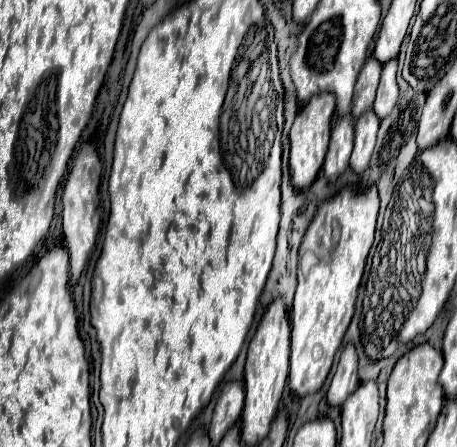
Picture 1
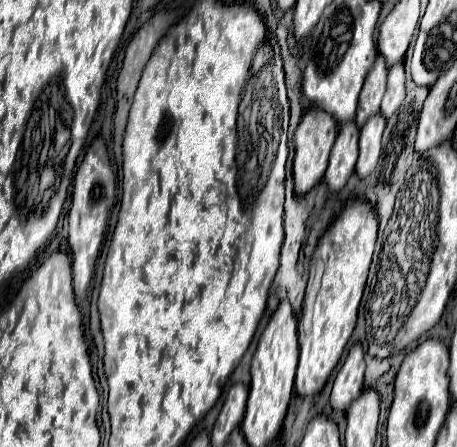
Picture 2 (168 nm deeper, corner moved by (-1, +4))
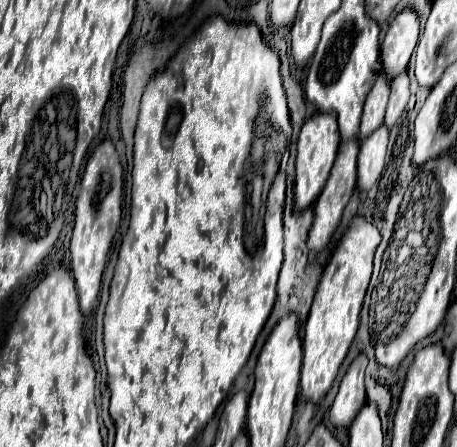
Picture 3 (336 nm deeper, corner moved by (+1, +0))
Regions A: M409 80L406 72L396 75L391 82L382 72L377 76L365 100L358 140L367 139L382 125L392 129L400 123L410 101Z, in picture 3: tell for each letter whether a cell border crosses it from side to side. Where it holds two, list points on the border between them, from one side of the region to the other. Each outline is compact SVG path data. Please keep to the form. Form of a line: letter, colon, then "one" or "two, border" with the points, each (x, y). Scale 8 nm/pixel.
A: two, border (390, 82), (389, 98), (383, 117), (384, 124)

